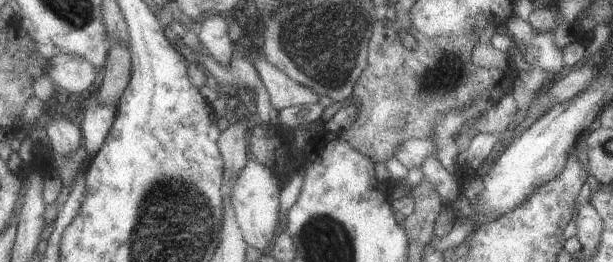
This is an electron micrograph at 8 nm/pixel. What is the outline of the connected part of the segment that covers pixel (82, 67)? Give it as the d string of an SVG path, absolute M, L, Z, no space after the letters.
M59 54L49 62L49 76L70 93L88 93L96 80L97 68L81 54Z

